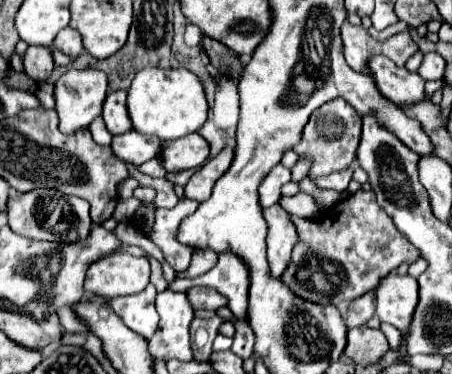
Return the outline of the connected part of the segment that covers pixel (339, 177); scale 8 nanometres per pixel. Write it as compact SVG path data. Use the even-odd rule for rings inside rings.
M348 168L348 170L344 170L344 172L334 172L334 174L328 174L328 176L312 178L312 182L314 182L320 190L336 190L336 192L346 190L350 180L352 180L352 168Z

